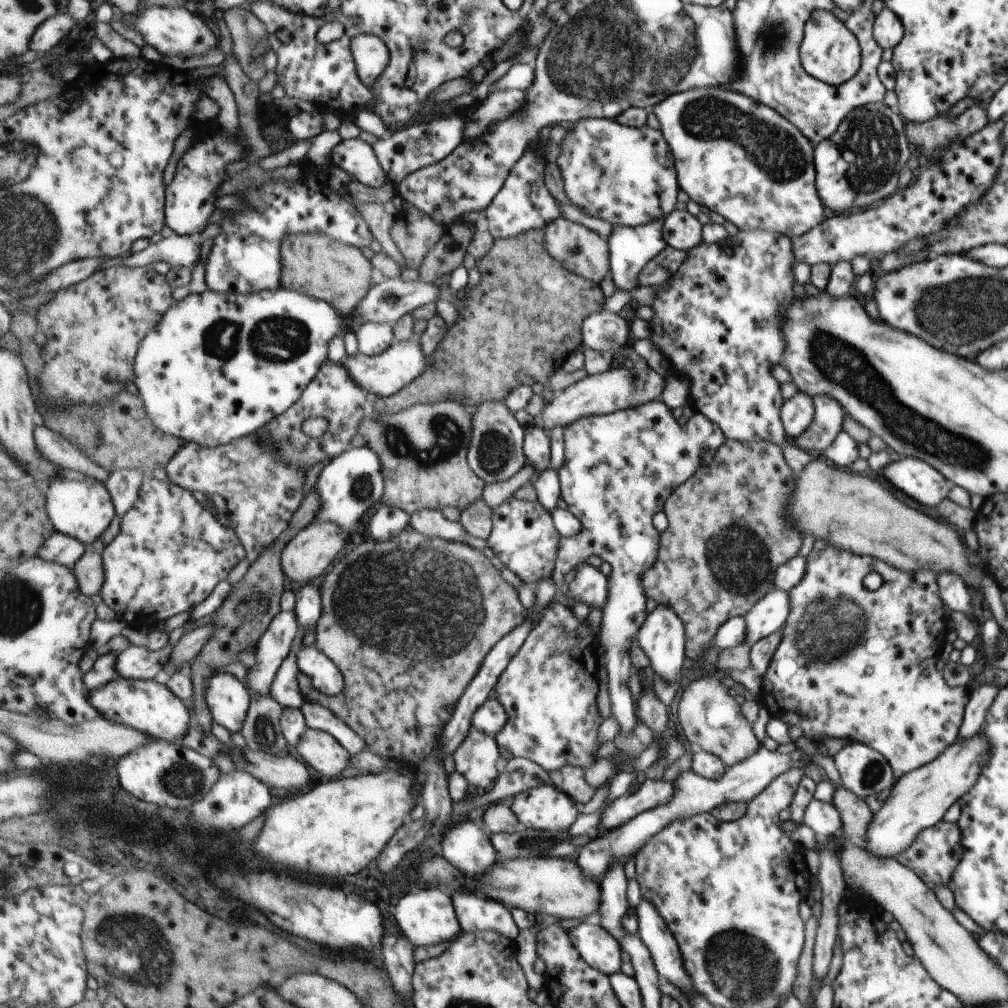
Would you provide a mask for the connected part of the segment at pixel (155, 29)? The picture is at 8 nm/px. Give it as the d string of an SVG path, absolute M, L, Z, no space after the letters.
M151 6L137 14L135 24L143 40L153 48L158 57L195 56L218 48L219 36L213 34L213 30L207 26L202 15L184 7L172 9Z

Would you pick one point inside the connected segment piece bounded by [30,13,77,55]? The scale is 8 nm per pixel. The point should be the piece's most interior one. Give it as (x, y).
(49, 34)

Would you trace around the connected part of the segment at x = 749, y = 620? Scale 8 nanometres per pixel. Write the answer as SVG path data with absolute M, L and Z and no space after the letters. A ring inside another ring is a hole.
M772 588L763 599L755 602L743 616L746 624L745 636L749 644L764 639L772 632L780 630L790 614L788 592Z

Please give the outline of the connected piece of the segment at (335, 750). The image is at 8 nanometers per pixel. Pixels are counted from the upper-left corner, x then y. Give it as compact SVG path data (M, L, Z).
M311 727L300 738L296 750L303 761L327 780L341 777L352 757L332 734Z

